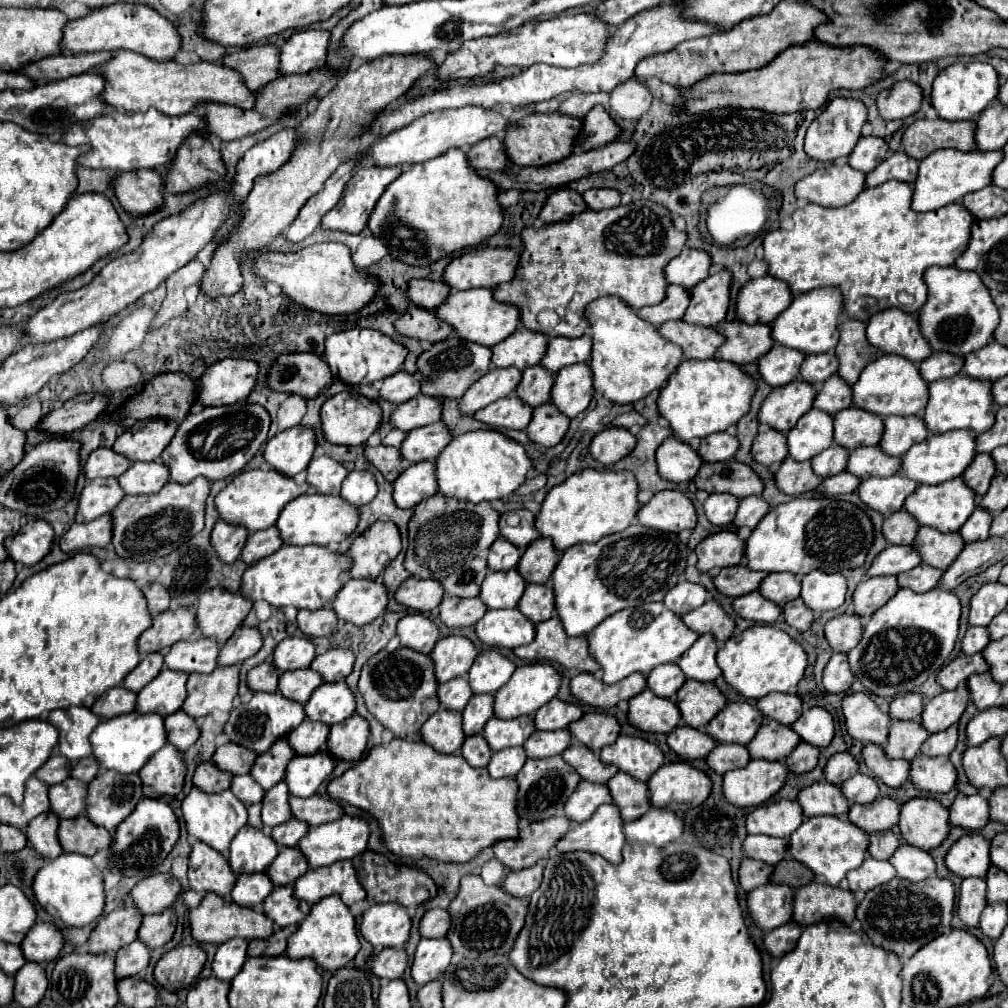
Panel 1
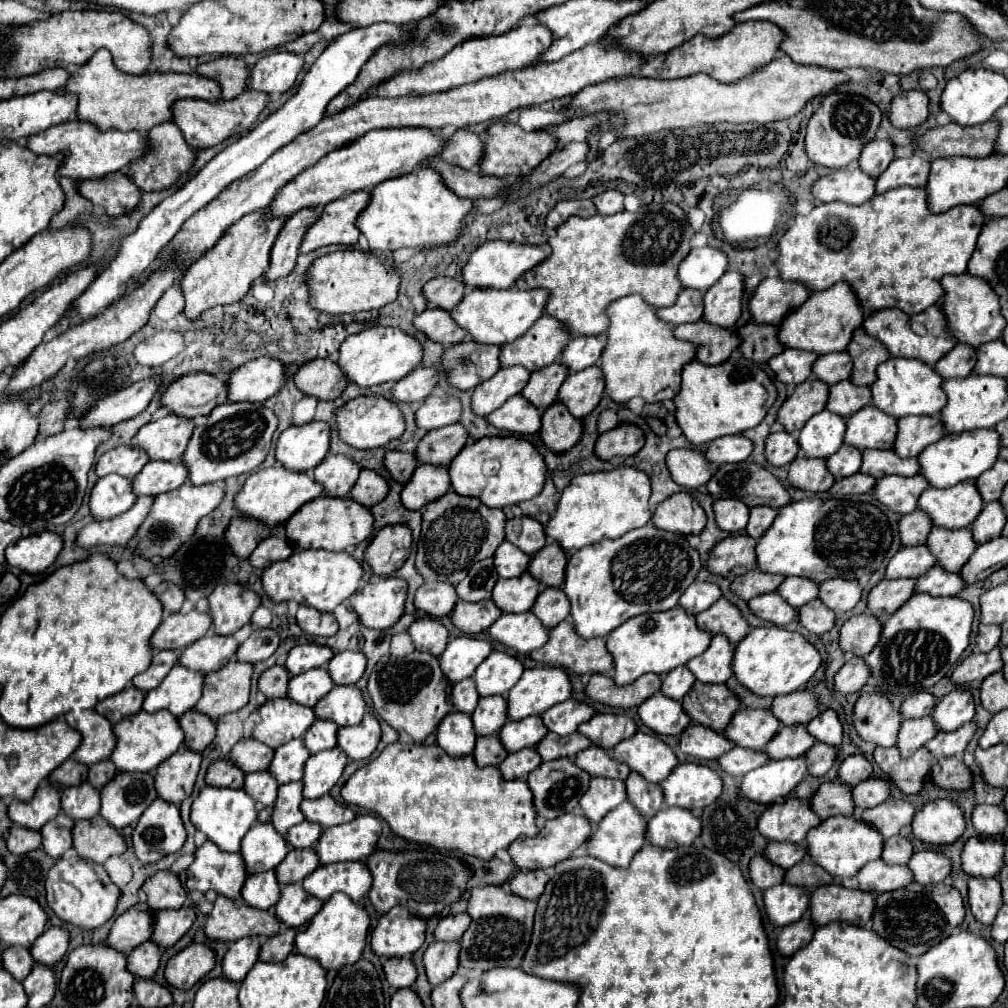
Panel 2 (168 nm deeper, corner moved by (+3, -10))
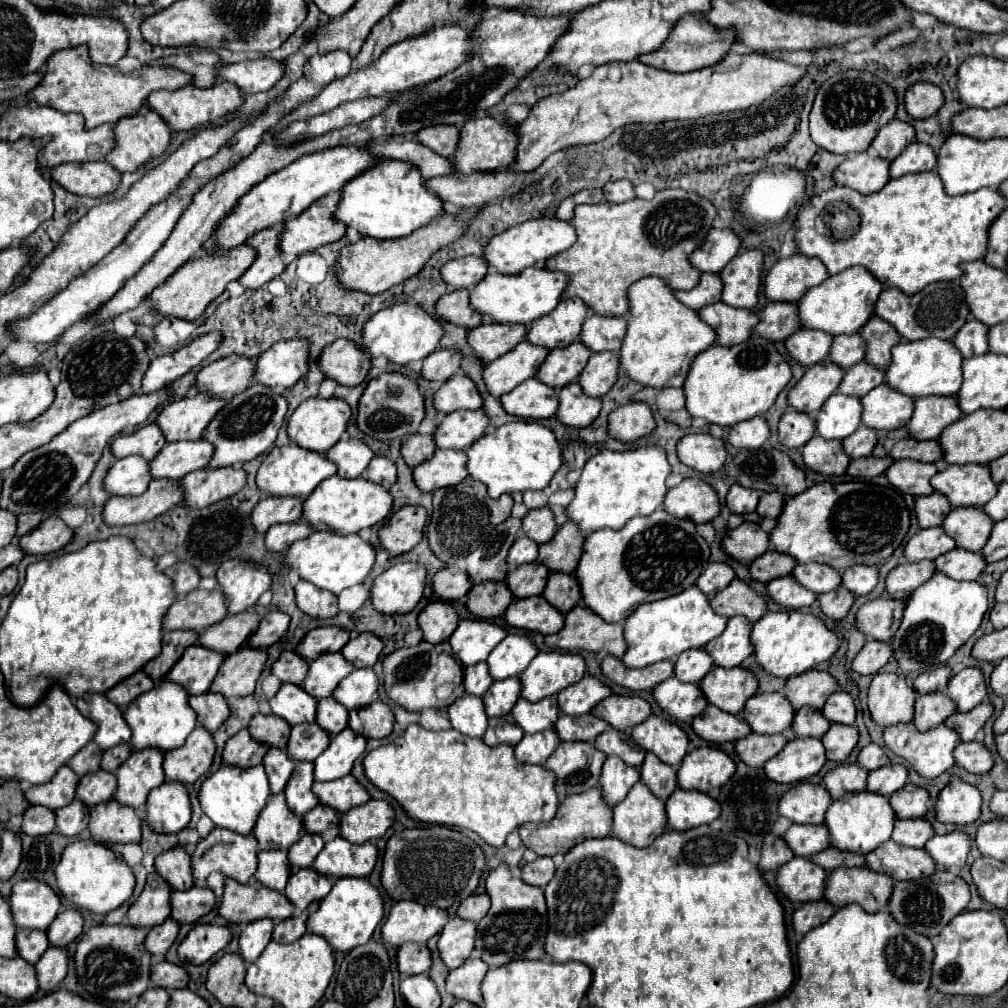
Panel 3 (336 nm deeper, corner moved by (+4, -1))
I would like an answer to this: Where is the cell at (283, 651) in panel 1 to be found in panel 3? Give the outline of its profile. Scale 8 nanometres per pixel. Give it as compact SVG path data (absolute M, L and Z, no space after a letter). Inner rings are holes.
M320 626L320 628L310 630L300 640L300 644L296 646L296 652L304 660L312 662L314 658L318 658L324 652L340 652L348 640L350 640L350 632L346 632L338 626Z

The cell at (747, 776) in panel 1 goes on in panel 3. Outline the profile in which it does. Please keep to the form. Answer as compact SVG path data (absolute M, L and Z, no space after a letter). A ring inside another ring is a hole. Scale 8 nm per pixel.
M800 738L786 742L784 750L764 764L764 772L772 782L796 784L814 776L824 762L826 756L822 742L818 738Z

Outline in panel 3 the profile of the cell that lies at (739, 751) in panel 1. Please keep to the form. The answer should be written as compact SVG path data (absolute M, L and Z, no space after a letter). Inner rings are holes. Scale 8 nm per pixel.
M748 734L736 740L736 754L744 764L762 768L766 760L770 760L784 748L784 744L786 744L786 738L782 734L774 734L774 736Z

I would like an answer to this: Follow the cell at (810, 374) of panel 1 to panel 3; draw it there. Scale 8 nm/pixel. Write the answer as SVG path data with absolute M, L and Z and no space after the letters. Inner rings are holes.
M858 334L852 336L834 336L828 358L842 370L864 360L864 340Z

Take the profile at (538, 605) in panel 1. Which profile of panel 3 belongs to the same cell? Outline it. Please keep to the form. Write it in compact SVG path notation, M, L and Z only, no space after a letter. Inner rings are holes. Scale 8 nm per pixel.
M552 572L544 590L544 598L560 612L566 614L580 600L580 586L574 574Z

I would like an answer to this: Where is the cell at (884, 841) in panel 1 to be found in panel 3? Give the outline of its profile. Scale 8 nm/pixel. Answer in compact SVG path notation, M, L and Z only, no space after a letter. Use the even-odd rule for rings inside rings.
M896 820L894 824L894 832L892 832L892 840L902 844L902 846L910 846L910 848L924 848L924 844L934 836L932 826L922 820Z

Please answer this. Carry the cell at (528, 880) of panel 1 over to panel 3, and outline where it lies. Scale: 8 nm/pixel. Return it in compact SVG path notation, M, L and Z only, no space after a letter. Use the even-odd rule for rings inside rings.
M536 858L532 864L522 866L522 880L530 886L544 888L548 880L554 876L554 862L552 858Z

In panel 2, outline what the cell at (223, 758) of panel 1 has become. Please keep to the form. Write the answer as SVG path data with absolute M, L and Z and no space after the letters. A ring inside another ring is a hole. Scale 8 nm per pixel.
M241 739L233 747L233 753L229 757L233 757L233 761L237 761L237 765L245 769L245 773L253 773L253 771L267 769L273 761L273 753L275 751L271 747L267 747L257 739Z

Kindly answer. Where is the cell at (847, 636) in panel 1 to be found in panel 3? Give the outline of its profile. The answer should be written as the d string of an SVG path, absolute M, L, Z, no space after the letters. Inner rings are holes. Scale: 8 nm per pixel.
M876 598L860 606L856 616L856 628L864 636L880 642L888 642L902 620L904 602L890 598Z

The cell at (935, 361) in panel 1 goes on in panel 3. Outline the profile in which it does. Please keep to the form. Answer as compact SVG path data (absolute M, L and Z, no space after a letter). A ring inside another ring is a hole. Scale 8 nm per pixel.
M968 320L968 324L964 324L964 328L960 328L960 332L952 340L952 344L958 348L962 358L970 358L972 354L974 356L986 354L988 352L986 332L988 332L988 326L984 326L978 320Z

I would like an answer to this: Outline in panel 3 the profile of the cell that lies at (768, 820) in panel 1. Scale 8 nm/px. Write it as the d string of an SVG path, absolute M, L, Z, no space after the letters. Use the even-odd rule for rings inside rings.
M800 782L792 786L778 804L778 814L794 824L822 824L830 794L822 784Z

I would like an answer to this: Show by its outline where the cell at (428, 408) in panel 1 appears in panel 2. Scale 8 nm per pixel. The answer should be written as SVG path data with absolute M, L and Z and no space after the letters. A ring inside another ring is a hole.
M431 395L417 409L415 419L425 431L457 423L461 419L461 399L453 395Z

